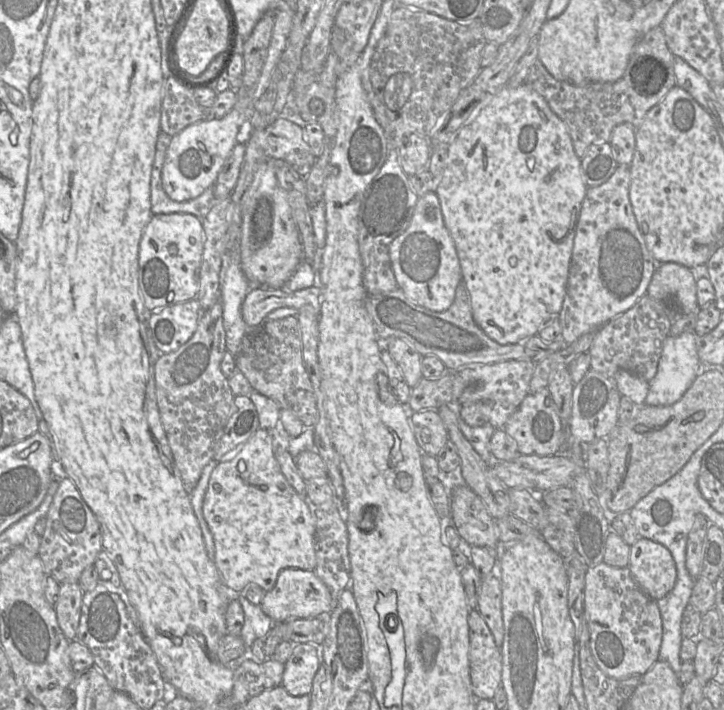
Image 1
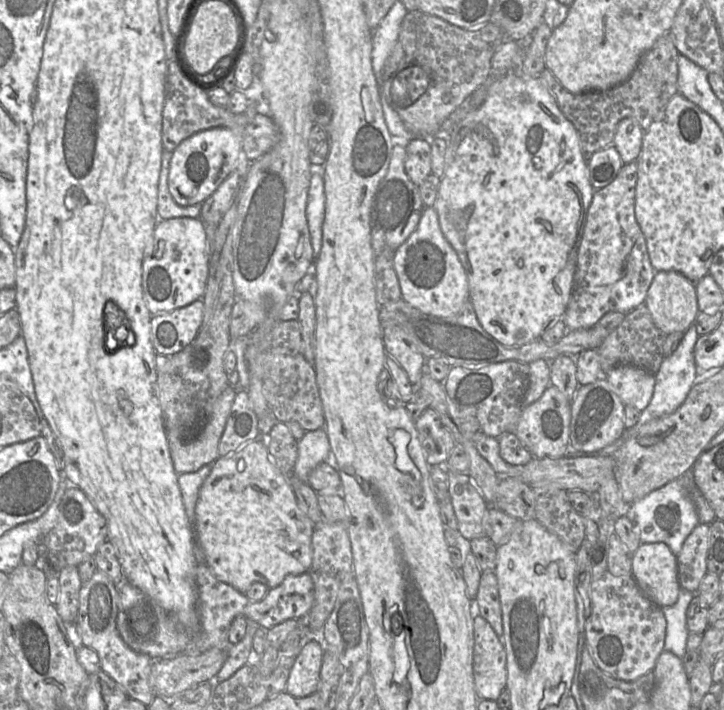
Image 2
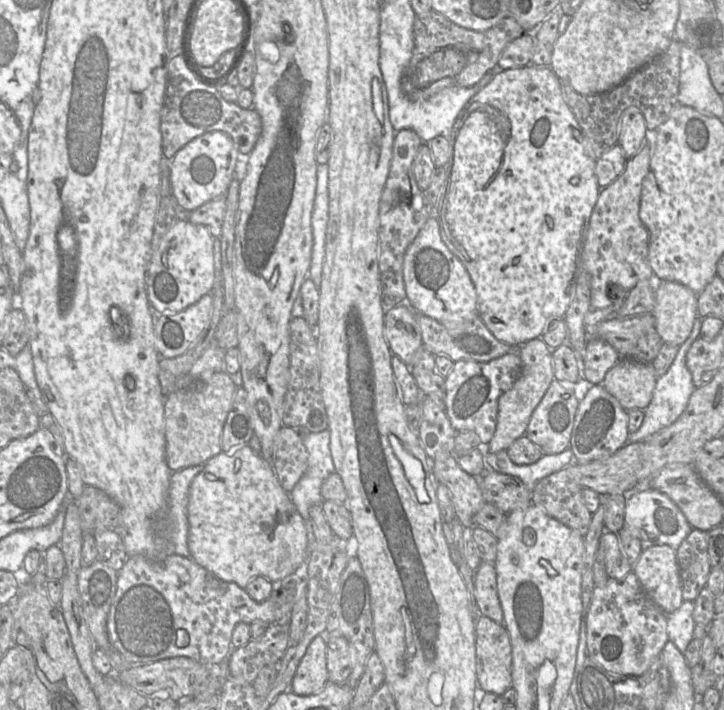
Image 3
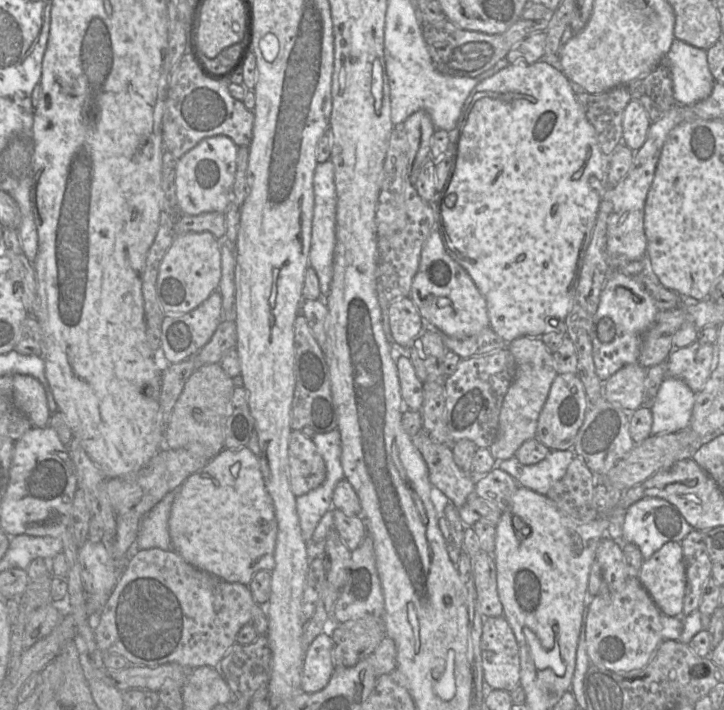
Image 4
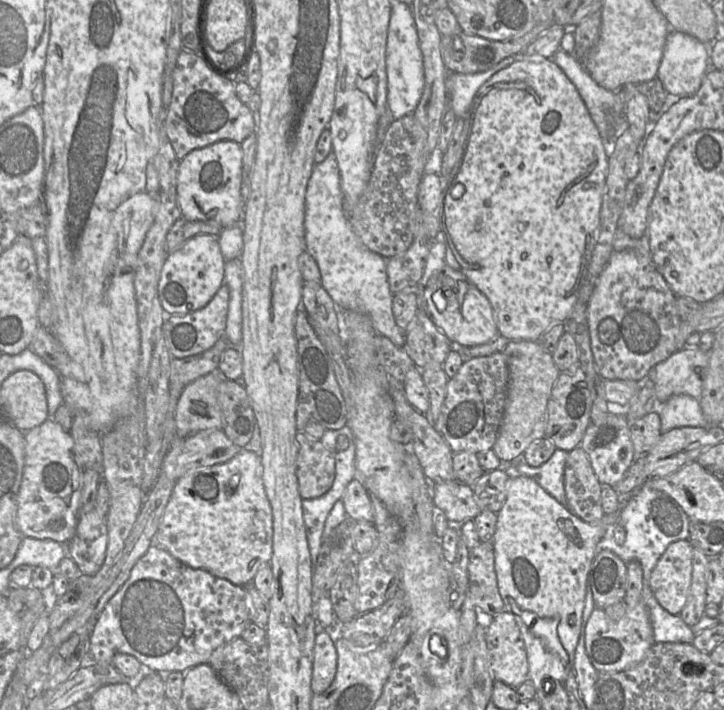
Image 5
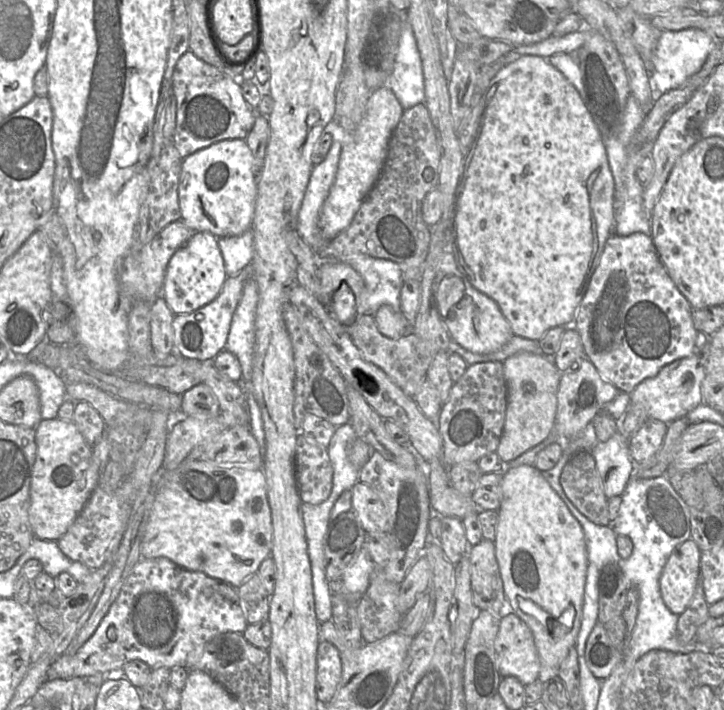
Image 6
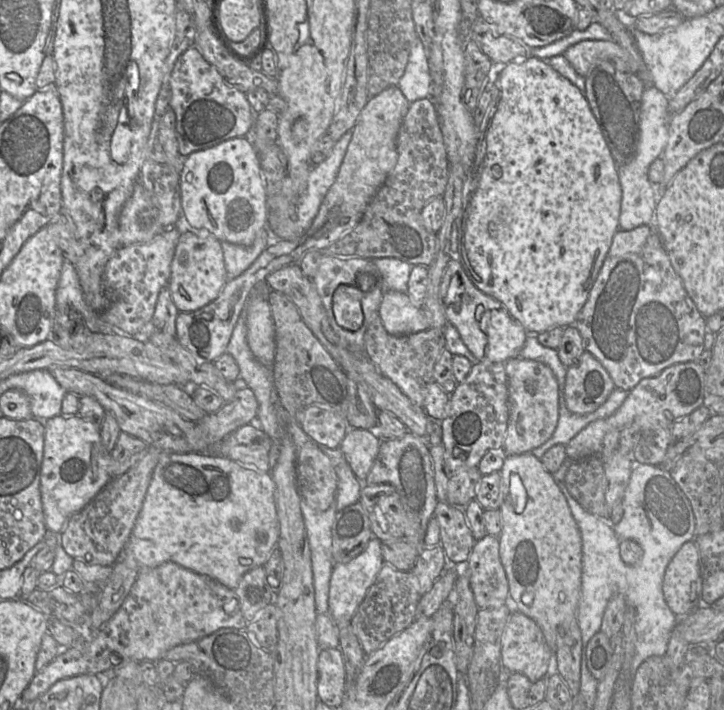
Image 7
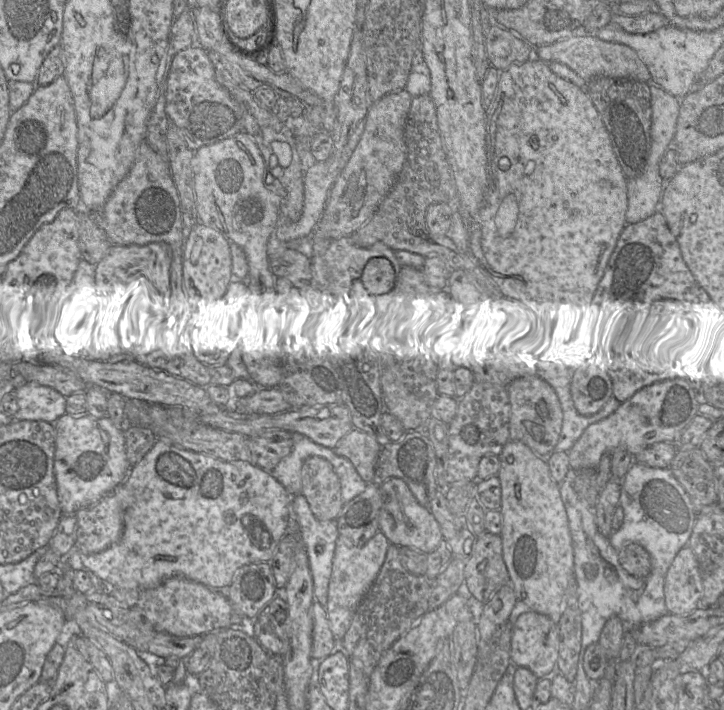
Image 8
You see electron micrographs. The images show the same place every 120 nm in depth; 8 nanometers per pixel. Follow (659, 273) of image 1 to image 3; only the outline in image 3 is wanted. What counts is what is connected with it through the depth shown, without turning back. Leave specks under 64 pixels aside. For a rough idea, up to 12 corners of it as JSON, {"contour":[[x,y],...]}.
{"contour":[[656,280],[652,315],[663,343],[682,345],[698,317],[688,287]]}

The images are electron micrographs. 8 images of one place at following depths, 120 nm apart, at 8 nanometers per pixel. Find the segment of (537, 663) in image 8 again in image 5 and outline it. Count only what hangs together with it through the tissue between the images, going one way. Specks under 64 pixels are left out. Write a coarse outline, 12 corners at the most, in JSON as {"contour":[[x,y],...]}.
{"contour":[[512,612],[486,632],[491,673],[517,689],[529,679],[525,643]]}

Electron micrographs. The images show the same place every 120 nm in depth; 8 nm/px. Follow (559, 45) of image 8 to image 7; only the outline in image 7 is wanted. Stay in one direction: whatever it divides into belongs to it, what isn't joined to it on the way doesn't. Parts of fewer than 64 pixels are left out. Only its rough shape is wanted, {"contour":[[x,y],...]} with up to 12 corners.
{"contour":[[583,40],[563,56],[583,77],[596,62],[631,72],[629,54],[614,40]]}

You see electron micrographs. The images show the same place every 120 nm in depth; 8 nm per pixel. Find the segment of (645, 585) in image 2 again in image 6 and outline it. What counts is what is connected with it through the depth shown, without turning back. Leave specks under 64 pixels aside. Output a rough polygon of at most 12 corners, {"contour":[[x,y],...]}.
{"contour":[[693,539],[669,556],[660,589],[682,614],[701,583],[701,549]]}

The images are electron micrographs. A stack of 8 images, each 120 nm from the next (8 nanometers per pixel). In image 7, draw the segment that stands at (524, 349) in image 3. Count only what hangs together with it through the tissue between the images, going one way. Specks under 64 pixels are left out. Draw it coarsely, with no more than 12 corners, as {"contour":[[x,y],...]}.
{"contour":[[504,362],[506,456],[554,433],[559,389],[545,364]]}

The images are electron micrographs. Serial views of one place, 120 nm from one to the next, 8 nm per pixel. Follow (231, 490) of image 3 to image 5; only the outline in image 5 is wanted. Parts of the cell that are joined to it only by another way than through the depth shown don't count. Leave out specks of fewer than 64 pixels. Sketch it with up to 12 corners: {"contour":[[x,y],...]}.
{"contour":[[261,457],[174,484],[151,545],[252,585],[273,554]]}

